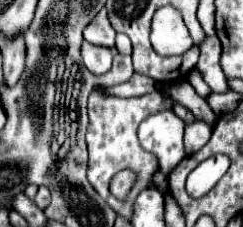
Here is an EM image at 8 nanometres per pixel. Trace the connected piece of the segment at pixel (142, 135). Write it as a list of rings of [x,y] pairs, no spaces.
[[[163,110],[139,126],[139,142],[143,150],[157,156],[159,170],[167,176],[187,154],[183,146],[183,122],[173,110]]]

